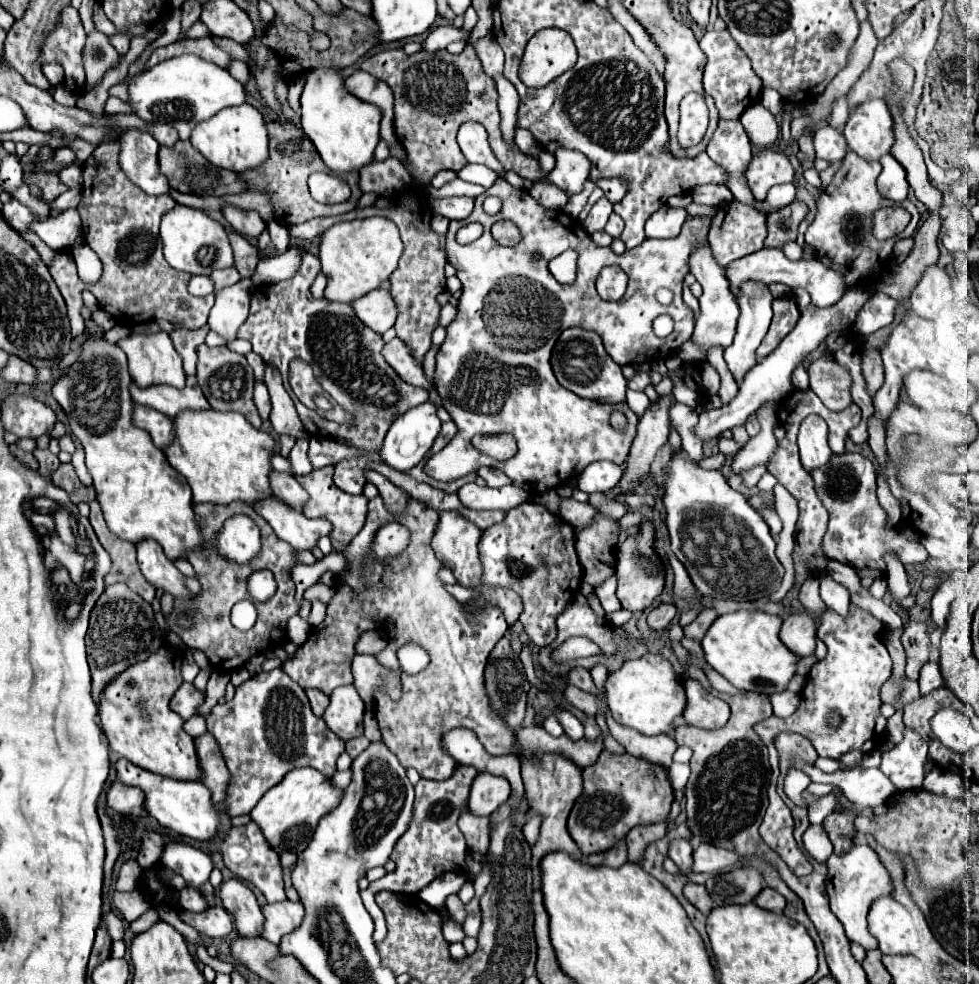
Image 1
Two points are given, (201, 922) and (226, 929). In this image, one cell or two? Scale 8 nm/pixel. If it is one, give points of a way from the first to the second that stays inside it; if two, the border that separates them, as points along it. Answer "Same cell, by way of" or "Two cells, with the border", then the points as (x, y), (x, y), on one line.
Same cell, by way of (213, 929)

